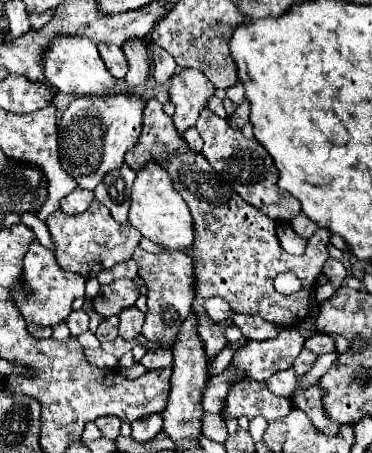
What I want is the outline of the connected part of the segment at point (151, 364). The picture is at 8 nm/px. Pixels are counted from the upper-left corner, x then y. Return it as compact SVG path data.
M149 345L145 357L141 359L141 365L145 365L145 369L171 367L171 349L163 345Z

